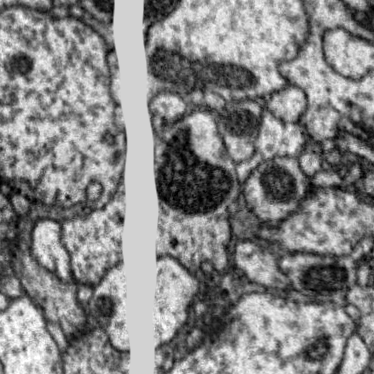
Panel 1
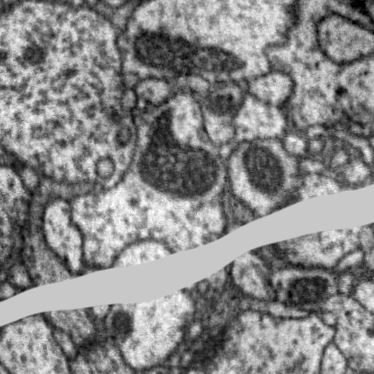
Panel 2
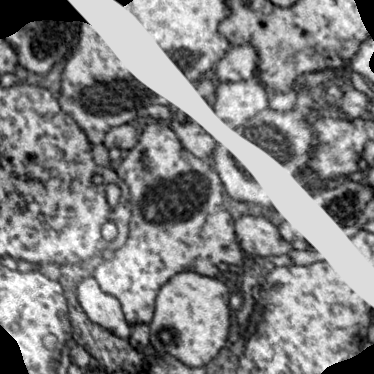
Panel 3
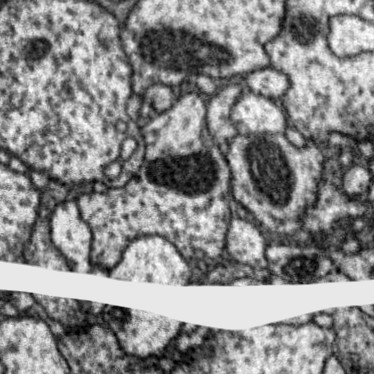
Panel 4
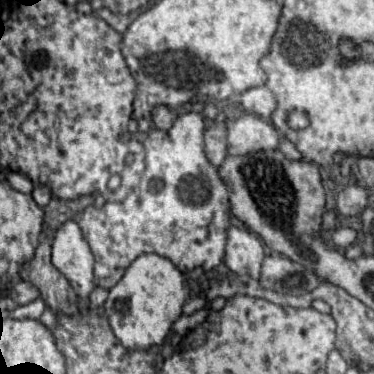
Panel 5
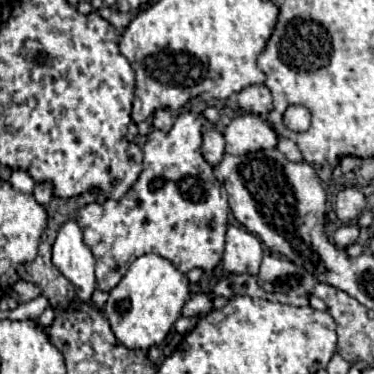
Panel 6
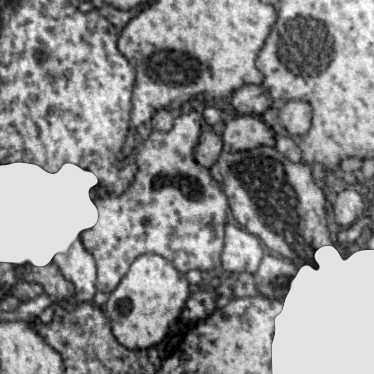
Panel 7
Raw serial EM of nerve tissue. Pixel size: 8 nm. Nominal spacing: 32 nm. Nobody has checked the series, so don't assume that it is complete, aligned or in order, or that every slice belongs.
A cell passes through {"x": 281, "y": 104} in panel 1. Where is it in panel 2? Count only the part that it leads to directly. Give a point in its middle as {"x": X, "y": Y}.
{"x": 274, "y": 89}

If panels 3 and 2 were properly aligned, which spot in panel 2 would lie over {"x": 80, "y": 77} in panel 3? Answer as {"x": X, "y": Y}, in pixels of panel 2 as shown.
{"x": 146, "y": 21}

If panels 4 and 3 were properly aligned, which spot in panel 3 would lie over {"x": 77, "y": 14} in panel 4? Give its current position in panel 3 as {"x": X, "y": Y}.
{"x": 11, "y": 101}

